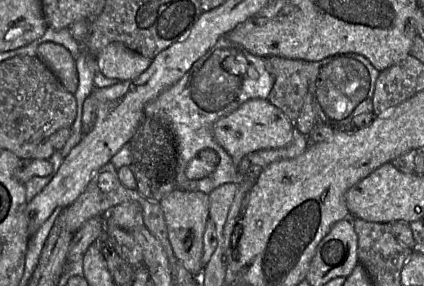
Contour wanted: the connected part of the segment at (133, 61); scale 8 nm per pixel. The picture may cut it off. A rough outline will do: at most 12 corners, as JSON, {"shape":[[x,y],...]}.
{"shape":[[110,43],[97,57],[106,77],[129,81],[152,59],[120,43]]}

